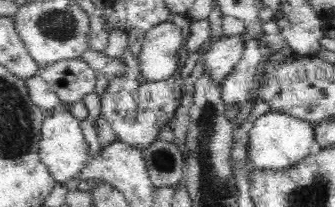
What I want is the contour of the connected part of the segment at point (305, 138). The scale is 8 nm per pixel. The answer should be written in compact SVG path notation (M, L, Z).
M269 111L255 118L248 133L247 158L256 171L287 171L295 167L303 158L318 153L314 142L314 129L288 115Z

